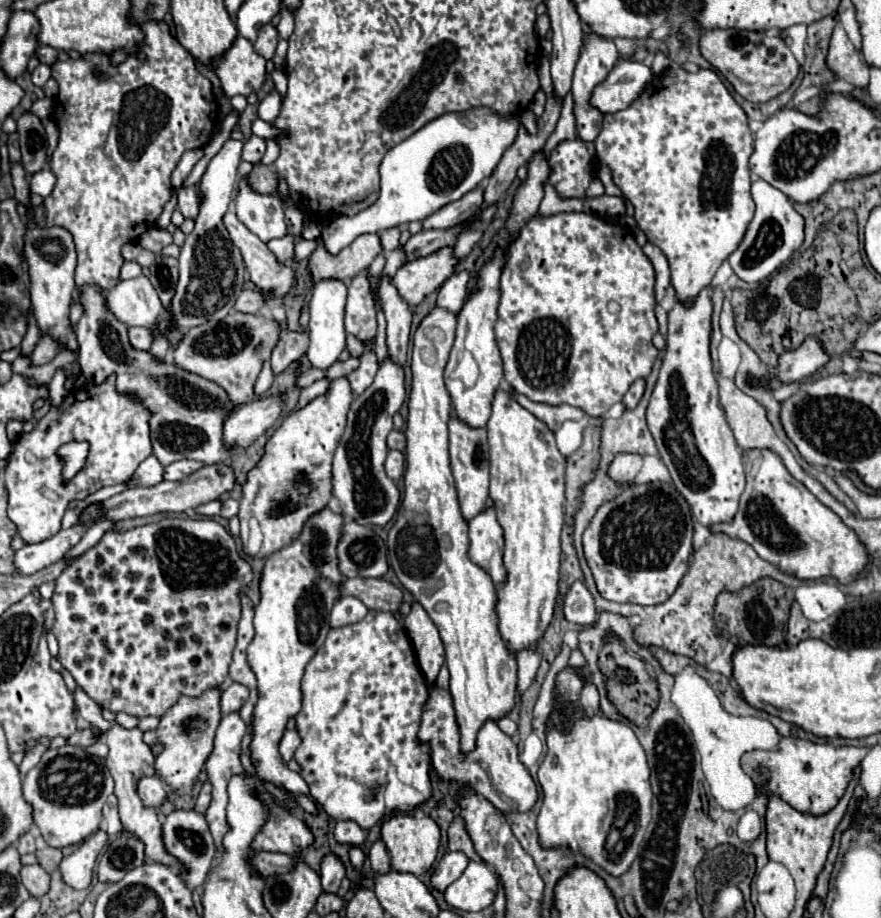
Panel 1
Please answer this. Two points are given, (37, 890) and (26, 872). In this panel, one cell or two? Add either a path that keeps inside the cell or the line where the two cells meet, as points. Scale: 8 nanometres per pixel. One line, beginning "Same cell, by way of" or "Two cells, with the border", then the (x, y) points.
Same cell, by way of (28, 882)

